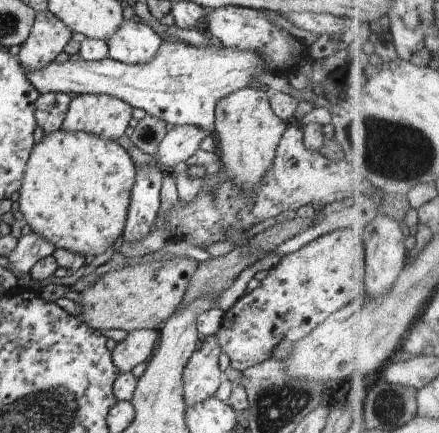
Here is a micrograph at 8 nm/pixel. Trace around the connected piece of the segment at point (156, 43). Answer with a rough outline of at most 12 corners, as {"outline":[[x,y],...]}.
{"outline":[[124,21],[106,41],[108,58],[153,61],[164,43],[148,25]]}

